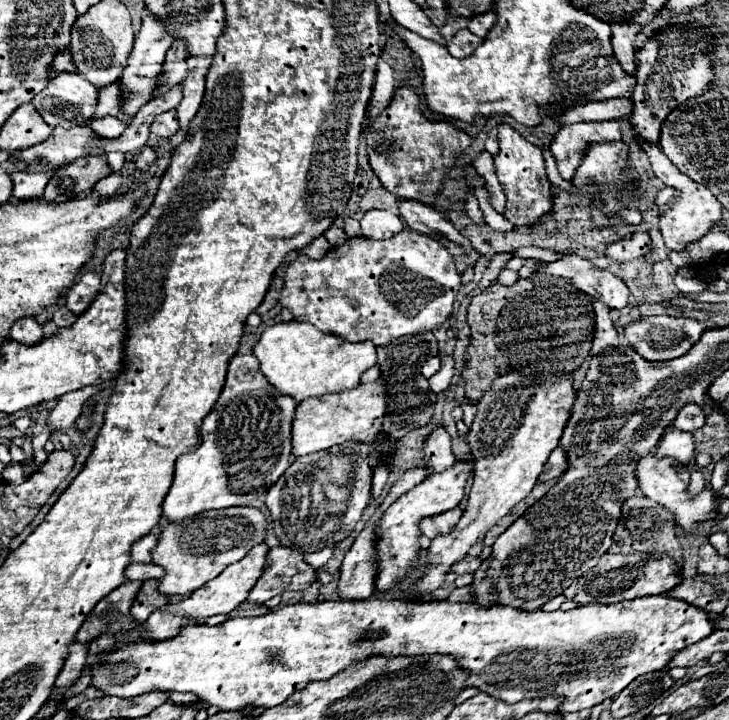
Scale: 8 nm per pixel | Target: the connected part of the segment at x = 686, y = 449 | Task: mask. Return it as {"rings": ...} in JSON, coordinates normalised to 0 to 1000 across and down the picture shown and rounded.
{"rings":[[[915,592],[904,619],[898,622],[898,633],[901,636],[926,636],[931,642],[931,647],[942,647],[948,633],[953,633],[953,608],[945,600],[929,597],[926,592]]]}

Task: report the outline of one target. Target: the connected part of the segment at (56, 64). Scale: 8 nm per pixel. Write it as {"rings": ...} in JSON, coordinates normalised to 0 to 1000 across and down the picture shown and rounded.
{"rings":[[[95,69],[84,72],[84,78],[78,78],[78,83],[73,83],[73,100],[103,100]]]}

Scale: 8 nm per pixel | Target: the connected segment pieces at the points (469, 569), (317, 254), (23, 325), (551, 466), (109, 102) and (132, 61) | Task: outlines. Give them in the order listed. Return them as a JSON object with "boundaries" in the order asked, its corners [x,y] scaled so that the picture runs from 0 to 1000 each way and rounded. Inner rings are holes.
{"boundaries":[[[[638,772],[638,775],[635,775],[635,778],[630,778],[619,792],[621,792],[627,800],[632,800],[632,797],[649,797],[649,794],[657,789],[657,783],[660,783],[660,778],[657,778],[657,775]]],[[[438,328],[438,331],[432,331],[432,336],[427,336],[424,342],[418,342],[413,350],[421,353],[424,358],[440,358],[440,356],[446,356],[446,350],[449,350],[451,344],[454,344],[454,342],[451,342],[449,331],[446,331],[446,328]]],[[[29,442],[15,453],[12,461],[15,472],[23,472],[29,478],[51,478],[59,469],[59,458],[56,453],[48,447],[48,442]]],[[[764,619],[764,622],[756,628],[756,633],[753,633],[753,639],[750,639],[750,644],[748,644],[739,667],[742,667],[742,669],[764,667],[764,664],[770,661],[770,656],[775,656],[775,628]]],[[[155,117],[136,125],[136,144],[130,161],[144,161],[144,156],[160,156],[160,122],[155,122]]],[[[196,17],[196,36],[193,36],[191,47],[185,50],[182,69],[177,72],[177,89],[171,92],[166,108],[160,111],[160,119],[166,122],[166,156],[177,167],[182,167],[188,153],[199,142],[204,142],[210,122],[213,122],[215,103],[221,100],[221,89],[226,83],[226,72],[232,69],[235,61],[237,61],[237,53],[232,50],[232,44],[226,44],[226,39],[221,39],[221,31],[213,22],[204,22],[202,17]]]]}

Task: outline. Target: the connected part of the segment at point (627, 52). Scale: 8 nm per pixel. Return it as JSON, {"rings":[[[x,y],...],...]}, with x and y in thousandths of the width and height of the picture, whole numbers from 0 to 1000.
{"rings":[[[846,31],[838,33],[838,64],[846,86],[860,103],[868,103],[868,72],[871,72],[871,47],[877,44],[877,36]]]}

